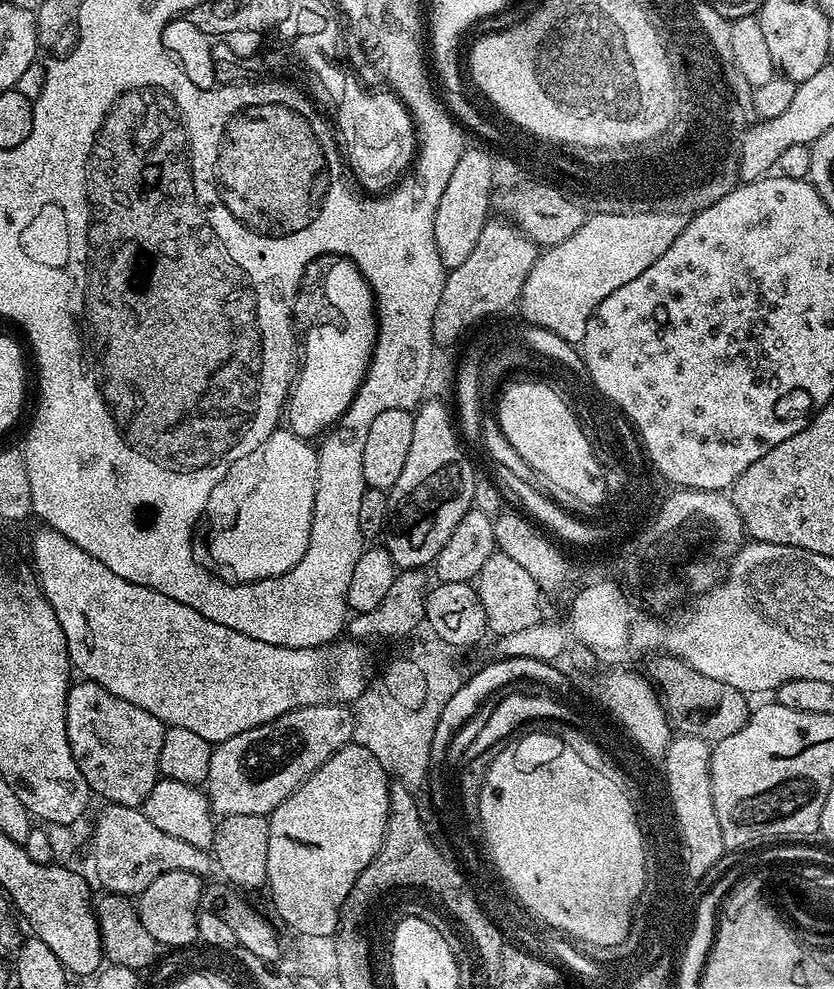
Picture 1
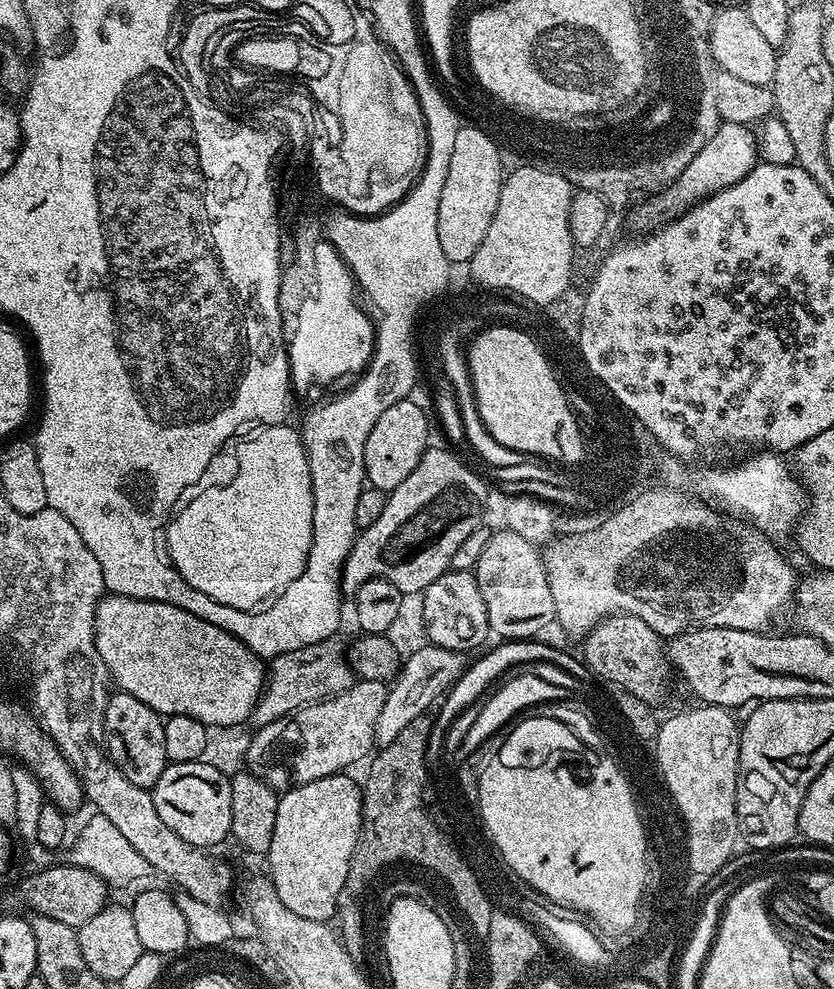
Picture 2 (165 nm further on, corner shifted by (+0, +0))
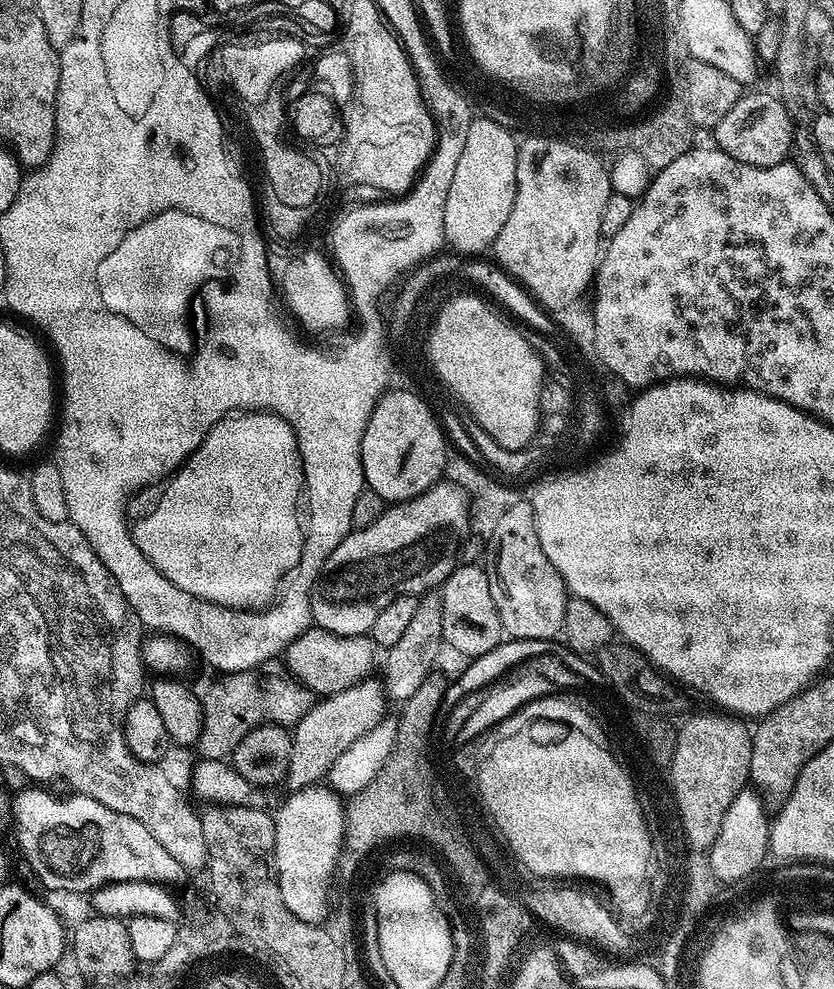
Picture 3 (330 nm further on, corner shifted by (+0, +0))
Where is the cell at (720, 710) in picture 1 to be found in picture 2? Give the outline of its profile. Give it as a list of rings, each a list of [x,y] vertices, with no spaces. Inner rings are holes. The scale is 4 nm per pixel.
[[[619,614],[608,616],[589,636],[583,637],[582,644],[582,659],[593,677],[601,676],[609,680],[609,685],[625,688],[631,696],[637,696],[648,705],[657,706],[663,702],[668,692],[668,672],[670,676],[666,644],[657,632],[642,622],[642,618]]]

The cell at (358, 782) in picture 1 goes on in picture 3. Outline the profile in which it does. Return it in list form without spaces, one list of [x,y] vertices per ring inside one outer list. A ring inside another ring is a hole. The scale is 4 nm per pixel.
[[[328,786],[303,788],[288,794],[284,805],[274,812],[276,822],[276,878],[294,918],[320,924],[329,915],[322,882],[328,880],[330,857],[337,857],[336,843],[344,832],[344,809],[341,797]]]

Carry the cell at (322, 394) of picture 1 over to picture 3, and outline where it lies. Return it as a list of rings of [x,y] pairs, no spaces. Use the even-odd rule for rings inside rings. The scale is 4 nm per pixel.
[[[305,250],[302,255],[291,258],[288,261],[290,268],[285,268],[288,274],[286,274],[286,283],[282,286],[282,292],[284,292],[284,300],[288,303],[289,310],[296,315],[297,322],[308,332],[328,332],[331,328],[346,327],[348,324],[348,312],[350,316],[350,304],[345,299],[346,284],[335,270],[333,263],[331,266],[324,255],[312,252],[312,250]]]

